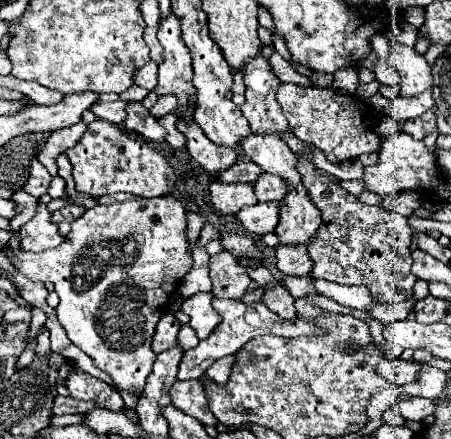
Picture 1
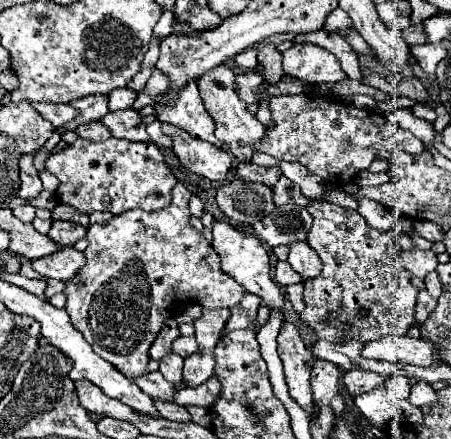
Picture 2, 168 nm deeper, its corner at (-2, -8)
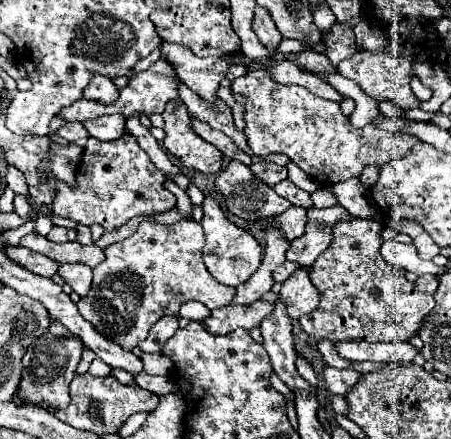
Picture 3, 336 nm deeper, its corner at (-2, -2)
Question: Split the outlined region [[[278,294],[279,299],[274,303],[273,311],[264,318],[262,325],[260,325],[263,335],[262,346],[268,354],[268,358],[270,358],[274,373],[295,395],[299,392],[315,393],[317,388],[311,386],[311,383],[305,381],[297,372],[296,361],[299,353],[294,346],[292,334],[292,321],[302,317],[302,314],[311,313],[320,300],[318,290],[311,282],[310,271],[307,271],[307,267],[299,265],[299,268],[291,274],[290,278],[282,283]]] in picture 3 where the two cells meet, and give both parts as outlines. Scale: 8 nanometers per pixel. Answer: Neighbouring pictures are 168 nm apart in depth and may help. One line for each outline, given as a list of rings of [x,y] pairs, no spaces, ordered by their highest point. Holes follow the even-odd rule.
[[[299,265],[290,278],[282,283],[278,294],[280,301],[287,306],[288,317],[293,320],[311,313],[320,300],[318,290],[311,282],[310,271],[303,265]]]
[[[276,300],[273,311],[260,325],[262,346],[270,358],[274,373],[295,395],[299,392],[315,393],[317,388],[311,386],[311,383],[305,381],[297,372],[296,361],[299,353],[294,346],[292,321],[293,319],[288,317],[284,302]]]

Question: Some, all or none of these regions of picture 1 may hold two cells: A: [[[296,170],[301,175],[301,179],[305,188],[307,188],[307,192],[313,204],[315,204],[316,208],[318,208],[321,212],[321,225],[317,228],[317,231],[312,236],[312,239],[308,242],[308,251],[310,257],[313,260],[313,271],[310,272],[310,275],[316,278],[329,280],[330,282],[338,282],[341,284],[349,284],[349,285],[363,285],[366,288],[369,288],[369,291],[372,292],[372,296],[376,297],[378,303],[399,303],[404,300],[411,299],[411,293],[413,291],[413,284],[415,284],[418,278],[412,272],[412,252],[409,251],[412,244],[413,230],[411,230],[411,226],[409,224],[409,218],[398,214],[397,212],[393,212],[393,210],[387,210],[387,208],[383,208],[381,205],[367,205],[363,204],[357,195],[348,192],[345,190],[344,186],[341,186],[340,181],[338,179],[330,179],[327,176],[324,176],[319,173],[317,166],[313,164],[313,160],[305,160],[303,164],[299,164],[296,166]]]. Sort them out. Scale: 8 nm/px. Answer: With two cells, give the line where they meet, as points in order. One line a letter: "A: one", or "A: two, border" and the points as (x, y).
A: one

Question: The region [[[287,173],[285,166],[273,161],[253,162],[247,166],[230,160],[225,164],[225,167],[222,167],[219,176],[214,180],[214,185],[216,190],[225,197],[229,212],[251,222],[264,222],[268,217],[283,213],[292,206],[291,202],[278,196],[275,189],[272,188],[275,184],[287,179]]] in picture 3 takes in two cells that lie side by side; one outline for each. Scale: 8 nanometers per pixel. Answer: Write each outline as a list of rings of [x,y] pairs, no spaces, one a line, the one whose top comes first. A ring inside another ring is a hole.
[[[230,160],[230,162],[225,164],[225,167],[222,167],[218,175],[214,180],[216,190],[225,197],[228,211],[239,218],[244,218],[251,222],[264,222],[268,217],[283,213],[292,206],[291,202],[287,201],[287,199],[278,196],[272,186],[265,184],[265,182],[255,177],[255,174],[251,172],[246,164]]]
[[[273,161],[253,162],[249,168],[255,177],[272,187],[288,178],[287,168]]]

